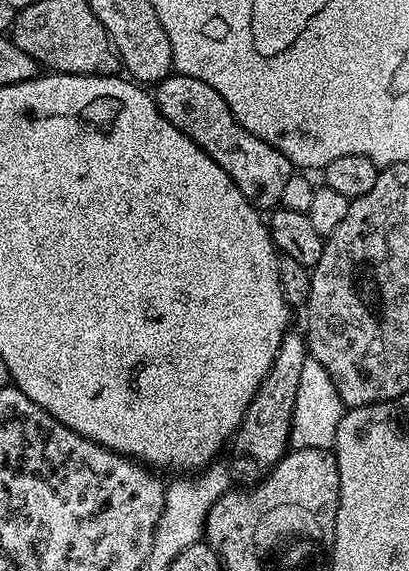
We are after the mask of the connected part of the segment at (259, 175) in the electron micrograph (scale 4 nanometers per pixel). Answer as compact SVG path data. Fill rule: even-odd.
M172 73L154 84L153 98L159 111L185 137L189 137L239 186L241 193L257 209L275 209L280 206L281 193L293 174L293 165L277 149L253 137L235 120L229 105L205 81L197 77Z

